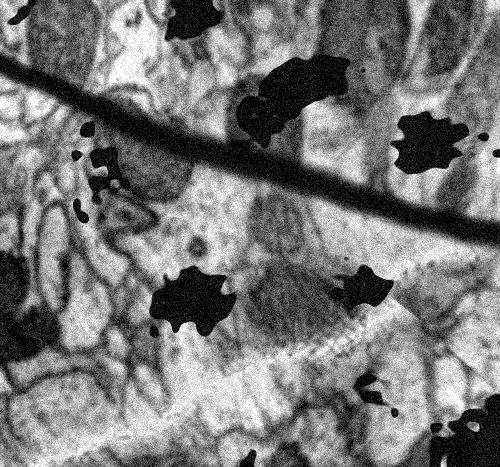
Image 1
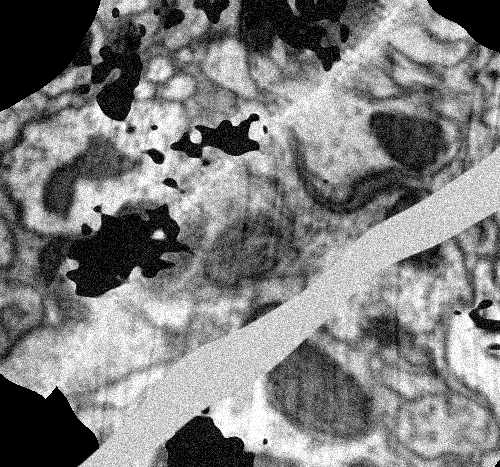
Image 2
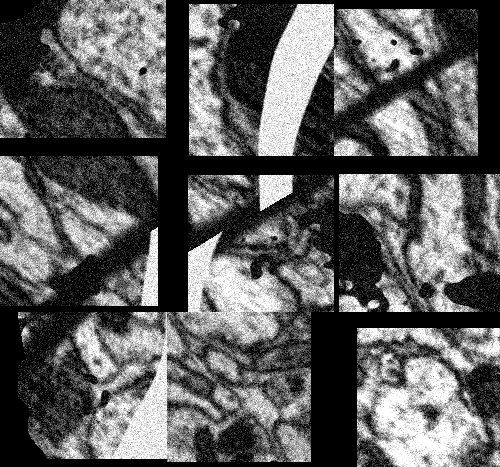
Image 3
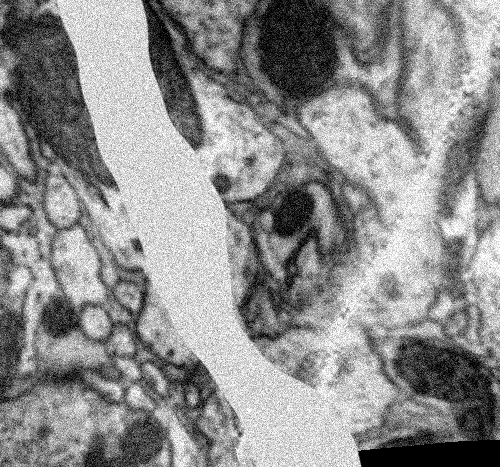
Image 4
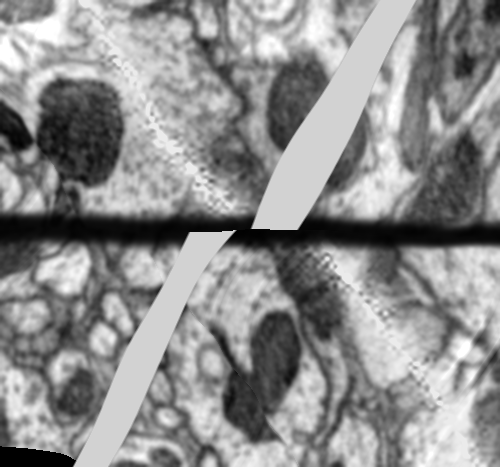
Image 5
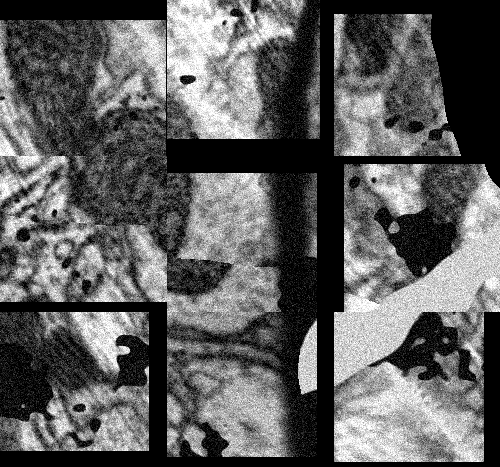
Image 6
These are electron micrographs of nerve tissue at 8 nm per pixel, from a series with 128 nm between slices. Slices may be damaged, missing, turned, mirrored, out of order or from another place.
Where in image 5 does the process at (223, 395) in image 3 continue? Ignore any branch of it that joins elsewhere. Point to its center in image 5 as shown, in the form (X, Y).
(102, 341)

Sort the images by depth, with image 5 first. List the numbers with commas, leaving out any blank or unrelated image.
5, 2, 1, 6, 4, 3

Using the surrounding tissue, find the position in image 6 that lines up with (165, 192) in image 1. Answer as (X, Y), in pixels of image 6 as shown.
(195, 282)

